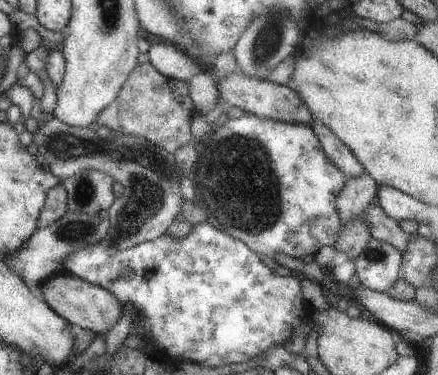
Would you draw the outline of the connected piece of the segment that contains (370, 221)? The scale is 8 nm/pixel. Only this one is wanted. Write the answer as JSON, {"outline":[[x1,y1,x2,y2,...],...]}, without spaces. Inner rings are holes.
{"outline":[[379,205,368,206,368,212,364,214,364,218,372,232,372,237,395,246,401,253,405,251,410,235,400,228,398,221,387,216]]}

